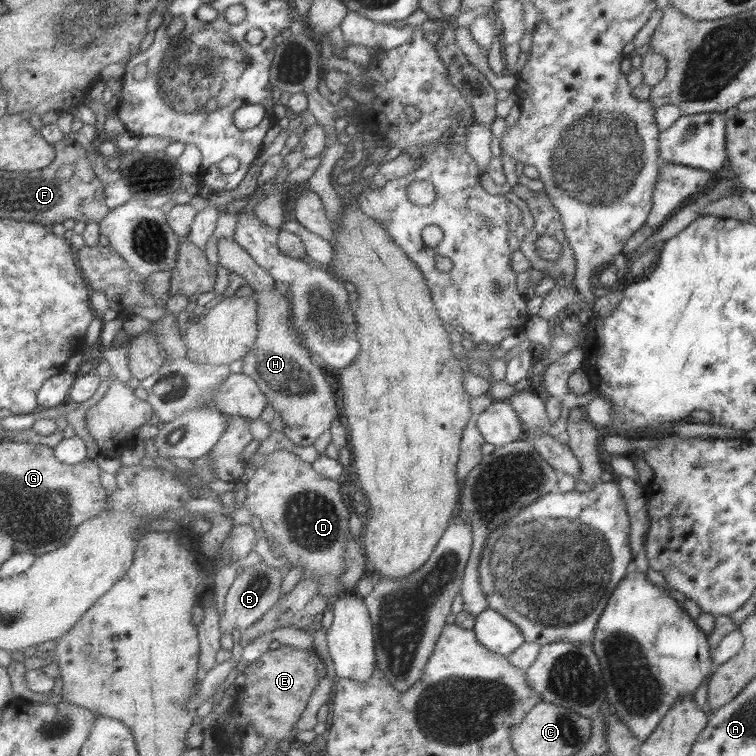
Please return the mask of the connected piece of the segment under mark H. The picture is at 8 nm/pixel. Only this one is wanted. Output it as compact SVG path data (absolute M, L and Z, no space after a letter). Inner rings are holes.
M221 238L218 241L219 262L228 271L232 271L241 277L247 286L253 288L253 297L259 301L259 336L254 348L244 357L243 374L251 376L261 388L261 391L268 397L274 411L277 411L284 423L284 434L297 446L311 446L317 442L317 438L323 432L330 431L335 421L340 418L335 387L331 384L326 371L321 368L320 360L309 348L305 347L303 336L299 336L295 324L293 324L293 306L290 304L290 296L275 291L275 278L265 268L241 247L234 238Z

